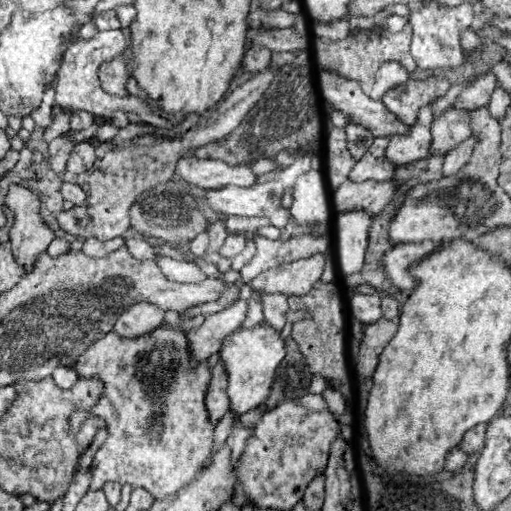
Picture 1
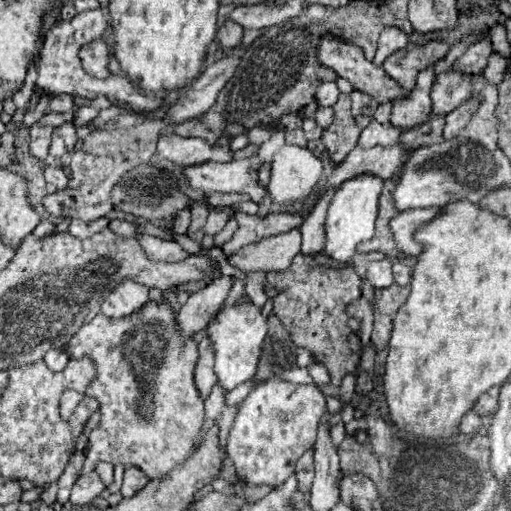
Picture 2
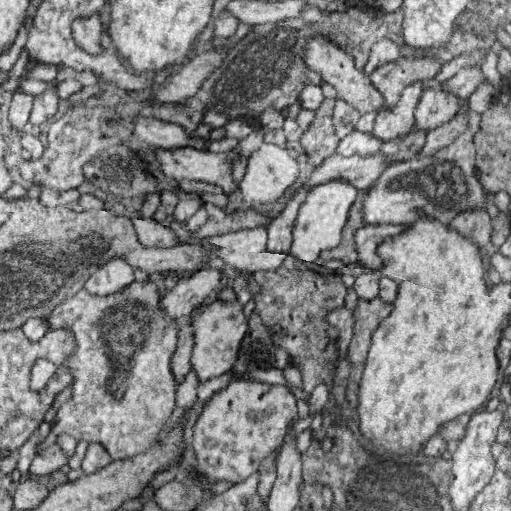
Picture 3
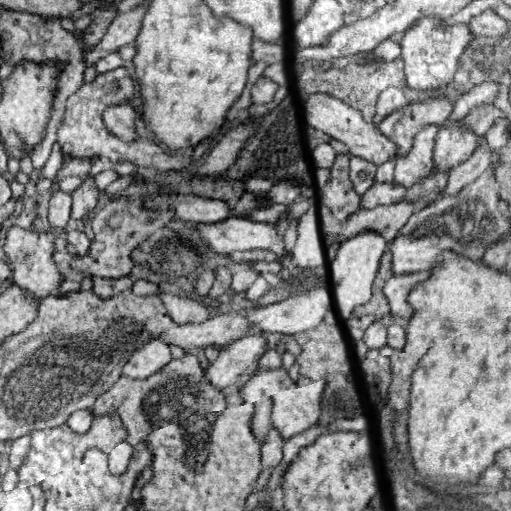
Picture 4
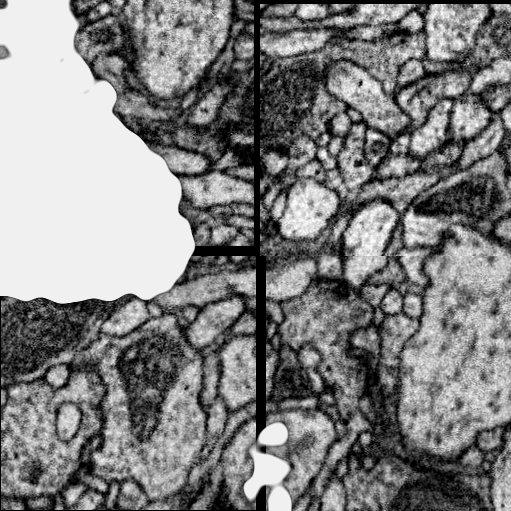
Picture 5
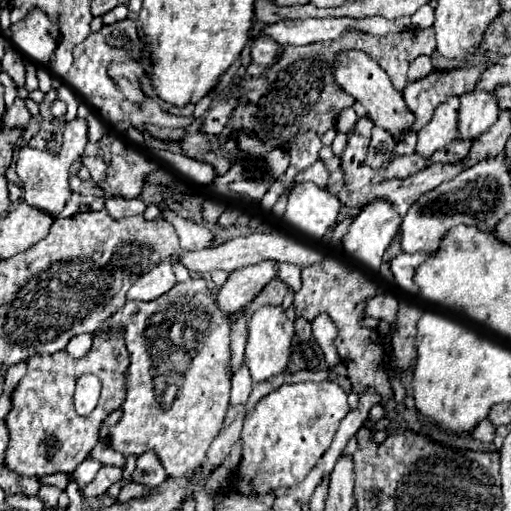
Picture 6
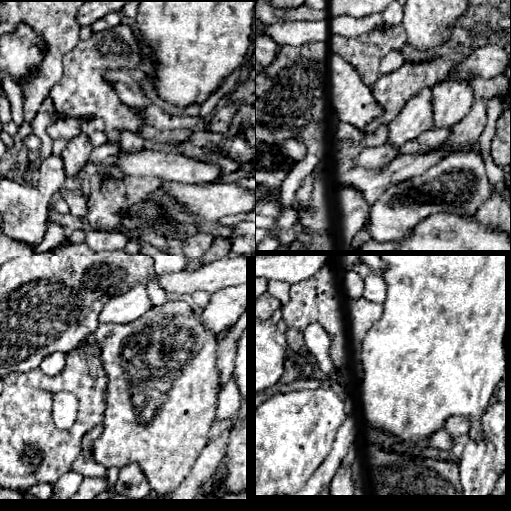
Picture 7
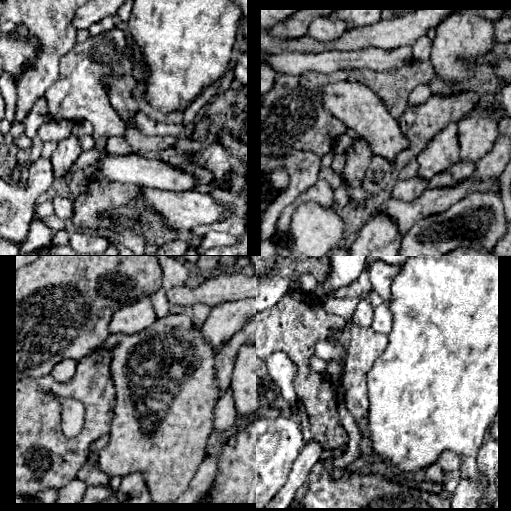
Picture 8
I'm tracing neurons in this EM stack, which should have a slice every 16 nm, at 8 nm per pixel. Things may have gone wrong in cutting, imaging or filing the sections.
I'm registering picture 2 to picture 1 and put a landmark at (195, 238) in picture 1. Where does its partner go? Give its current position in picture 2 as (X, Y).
(178, 217)

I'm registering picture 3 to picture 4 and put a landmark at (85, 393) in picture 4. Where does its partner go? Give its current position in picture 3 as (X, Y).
(44, 302)

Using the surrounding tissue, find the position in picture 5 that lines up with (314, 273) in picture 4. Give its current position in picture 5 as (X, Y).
(297, 244)

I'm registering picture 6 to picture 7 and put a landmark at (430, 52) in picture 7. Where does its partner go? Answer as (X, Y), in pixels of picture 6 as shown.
(459, 59)

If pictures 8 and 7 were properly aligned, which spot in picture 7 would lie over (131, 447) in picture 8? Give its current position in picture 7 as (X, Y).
(127, 436)

